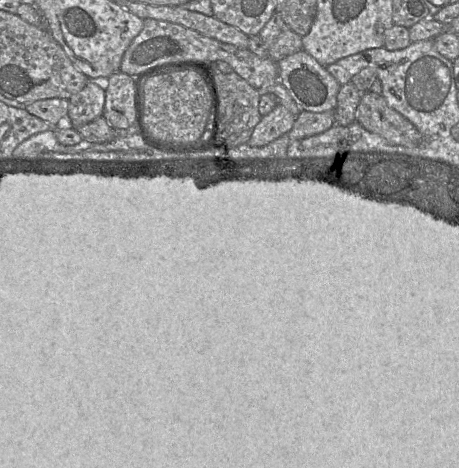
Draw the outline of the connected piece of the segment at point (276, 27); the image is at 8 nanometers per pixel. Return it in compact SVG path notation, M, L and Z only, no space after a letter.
M276 12L259 36L268 50L268 57L276 63L303 49L302 37L291 30Z

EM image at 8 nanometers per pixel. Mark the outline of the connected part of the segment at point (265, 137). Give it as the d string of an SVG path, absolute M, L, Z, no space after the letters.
M277 104L267 115L262 116L248 141L252 147L266 146L287 134L295 122L295 116L284 106Z

